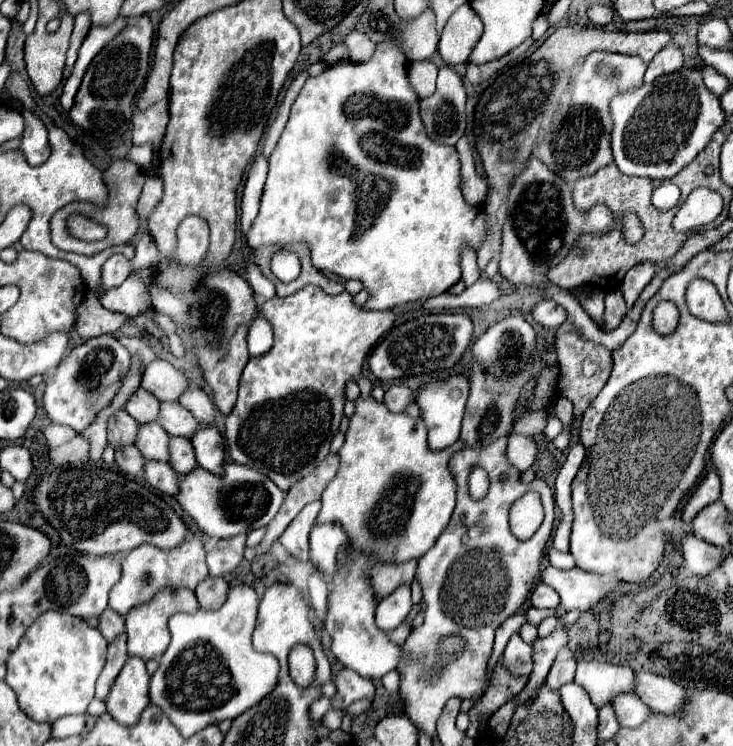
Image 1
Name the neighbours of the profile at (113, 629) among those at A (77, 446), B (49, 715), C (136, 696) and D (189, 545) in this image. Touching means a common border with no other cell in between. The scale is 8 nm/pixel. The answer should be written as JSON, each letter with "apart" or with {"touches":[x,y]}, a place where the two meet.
{"A":"apart","B":{"touches":[102,634]},"C":"apart","D":{"touches":[115,611]}}

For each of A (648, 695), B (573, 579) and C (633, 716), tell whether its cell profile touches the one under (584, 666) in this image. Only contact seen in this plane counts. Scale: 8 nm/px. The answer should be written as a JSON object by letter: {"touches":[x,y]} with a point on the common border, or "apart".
{"A":{"touches":[634,682]},"B":"apart","C":{"touches":[620,693]}}

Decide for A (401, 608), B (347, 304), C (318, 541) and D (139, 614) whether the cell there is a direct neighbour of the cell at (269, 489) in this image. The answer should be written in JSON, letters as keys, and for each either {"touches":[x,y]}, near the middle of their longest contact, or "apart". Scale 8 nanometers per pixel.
{"A":"apart","B":{"touches":[259,472]},"C":"apart","D":"apart"}

